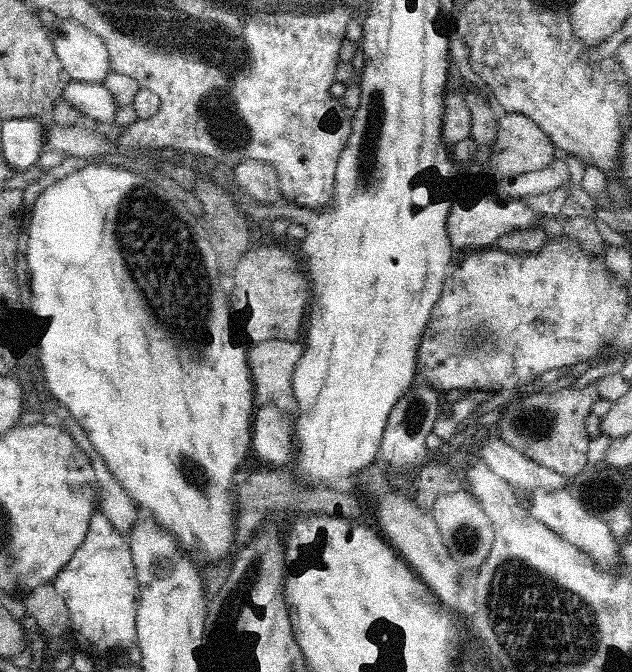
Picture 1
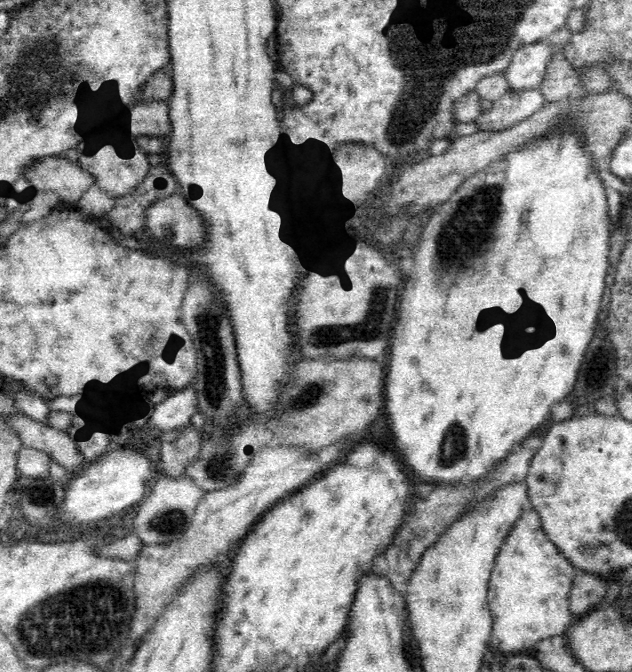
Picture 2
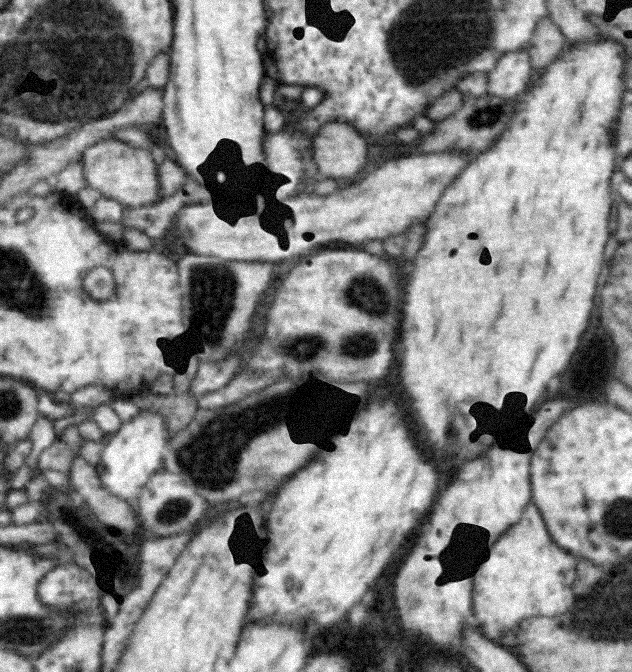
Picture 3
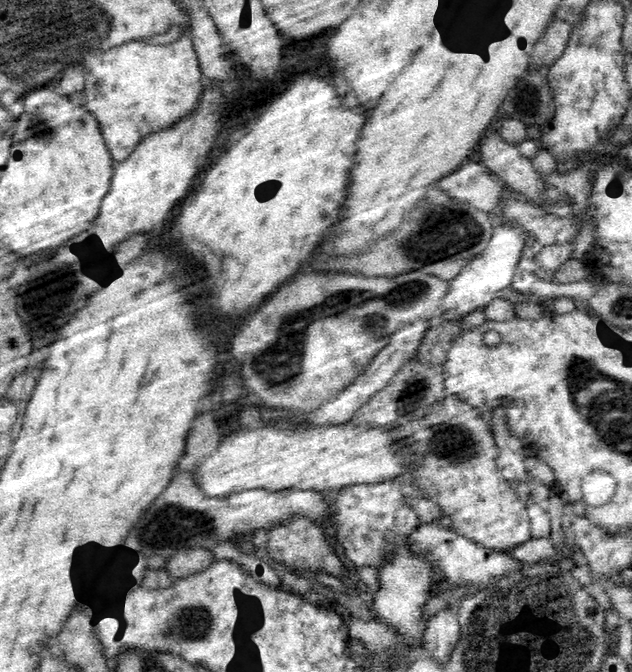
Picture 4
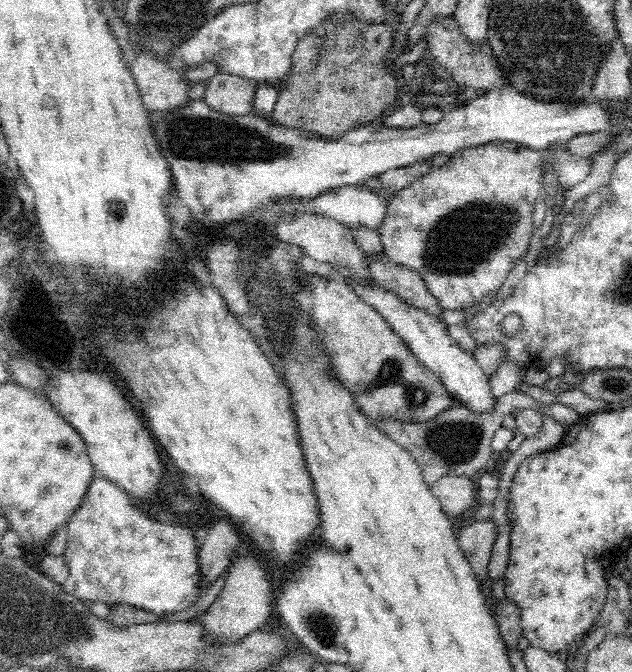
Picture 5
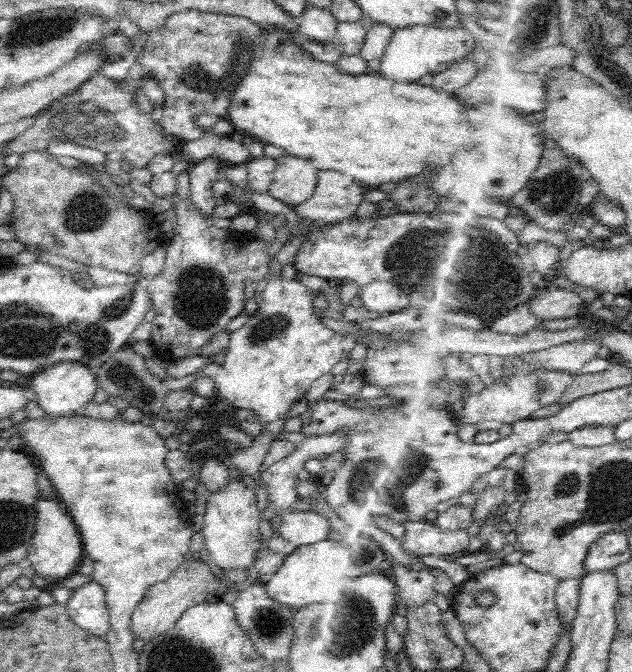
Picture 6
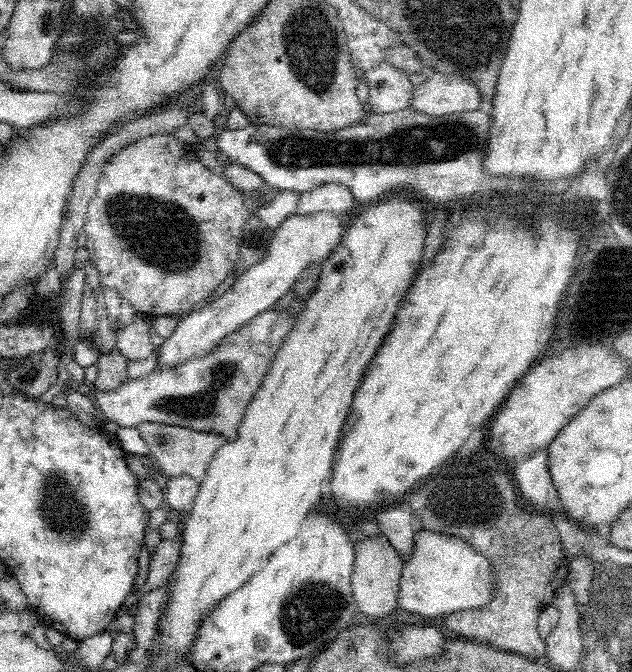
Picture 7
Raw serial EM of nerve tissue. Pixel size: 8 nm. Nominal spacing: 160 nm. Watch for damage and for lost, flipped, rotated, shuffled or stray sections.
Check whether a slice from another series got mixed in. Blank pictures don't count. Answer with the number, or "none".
6

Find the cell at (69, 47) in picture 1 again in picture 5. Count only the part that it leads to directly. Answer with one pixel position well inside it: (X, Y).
(162, 89)

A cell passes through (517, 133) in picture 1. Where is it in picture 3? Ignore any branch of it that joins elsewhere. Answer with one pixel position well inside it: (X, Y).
(114, 171)

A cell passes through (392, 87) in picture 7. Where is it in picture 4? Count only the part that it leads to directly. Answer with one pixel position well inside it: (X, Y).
(189, 561)

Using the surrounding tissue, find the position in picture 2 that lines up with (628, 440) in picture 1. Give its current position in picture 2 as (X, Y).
(3, 440)

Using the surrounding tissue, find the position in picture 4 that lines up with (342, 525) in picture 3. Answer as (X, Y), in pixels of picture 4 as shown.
(307, 145)

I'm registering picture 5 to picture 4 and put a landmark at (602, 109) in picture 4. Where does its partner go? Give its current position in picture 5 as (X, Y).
(579, 588)

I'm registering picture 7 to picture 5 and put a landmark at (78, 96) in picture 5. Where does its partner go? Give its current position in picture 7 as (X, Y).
(553, 96)

